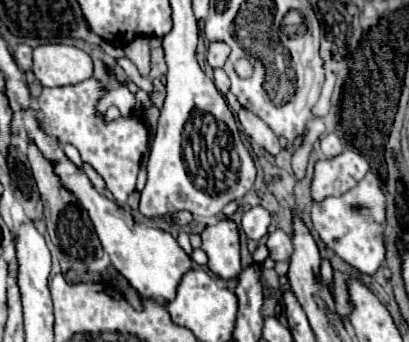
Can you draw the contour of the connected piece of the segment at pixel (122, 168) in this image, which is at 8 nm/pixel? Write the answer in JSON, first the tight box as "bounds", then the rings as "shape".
{"bounds":[37,78,149,206],"shape":[[[89,78],[73,86],[43,88],[37,102],[39,102],[43,122],[47,124],[47,132],[51,132],[61,144],[71,142],[73,146],[77,146],[83,162],[89,162],[105,180],[105,186],[113,194],[115,202],[125,206],[129,194],[135,190],[135,184],[137,184],[141,158],[149,146],[149,132],[143,118],[139,116],[117,118],[115,122],[105,124],[95,114],[95,104],[103,94],[105,92],[101,84]]]}

